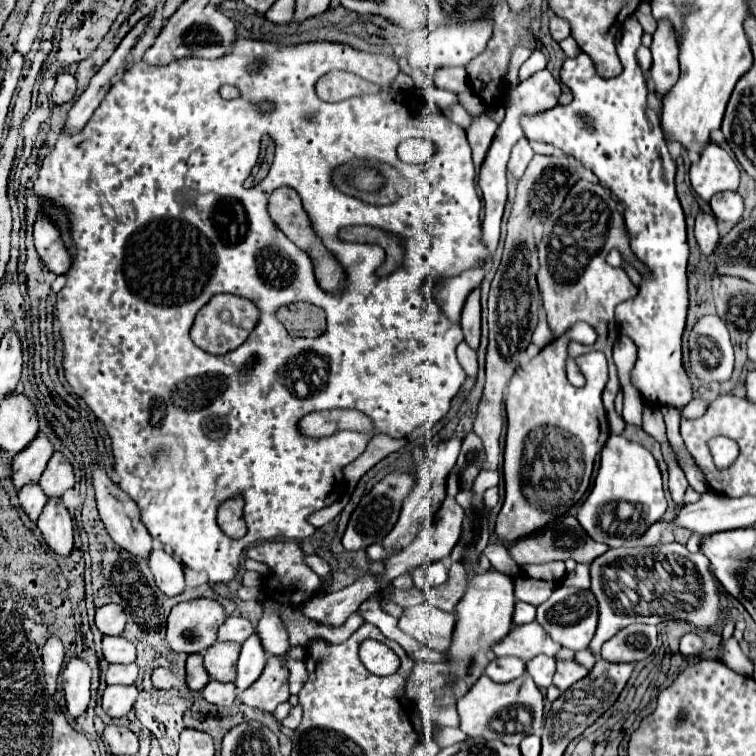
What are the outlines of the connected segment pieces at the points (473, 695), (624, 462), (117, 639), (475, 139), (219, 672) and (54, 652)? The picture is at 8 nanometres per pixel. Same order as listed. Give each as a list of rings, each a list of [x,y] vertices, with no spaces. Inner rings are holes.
[[[485,674],[469,688],[469,692],[457,700],[457,712],[459,712],[459,718],[461,718],[461,730],[469,736],[469,738],[485,738],[485,740],[495,740],[495,738],[501,738],[501,734],[497,734],[493,728],[491,728],[491,720],[499,716],[501,710],[505,710],[507,706],[513,706],[513,704],[523,704],[527,708],[531,708],[531,714],[535,718],[535,724],[533,724],[533,730],[537,730],[541,726],[541,718],[543,718],[543,694],[539,692],[537,684],[533,684],[533,678],[531,676],[521,676],[513,682],[493,682],[489,680]]]
[[[609,436],[603,452],[601,452],[601,464],[593,482],[591,494],[585,498],[585,502],[577,510],[577,520],[585,528],[585,532],[605,544],[615,544],[615,536],[607,536],[601,532],[601,526],[597,524],[597,512],[601,512],[601,504],[609,504],[609,500],[625,500],[629,504],[641,504],[645,506],[645,524],[650,526],[653,522],[661,520],[667,510],[667,500],[663,492],[663,480],[659,466],[653,458],[653,454],[643,448],[637,442],[629,442],[623,436]]]
[[[103,636],[103,656],[109,664],[129,664],[137,658],[137,648],[133,642],[125,640],[125,636]]]
[[[479,116],[475,124],[467,128],[467,140],[473,150],[473,164],[477,170],[481,168],[485,160],[485,154],[493,142],[495,130],[497,130],[497,124],[493,124],[493,120],[489,120],[487,116]]]
[[[215,642],[205,652],[205,668],[211,678],[219,682],[233,682],[235,680],[235,664],[239,658],[239,644],[225,644]]]
[[[49,636],[43,646],[43,672],[49,694],[55,694],[55,684],[61,664],[63,664],[63,644],[57,636]]]

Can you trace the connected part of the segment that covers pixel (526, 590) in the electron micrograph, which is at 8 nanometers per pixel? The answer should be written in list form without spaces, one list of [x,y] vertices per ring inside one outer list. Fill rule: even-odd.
[[[525,574],[515,578],[515,598],[521,602],[529,602],[533,606],[539,606],[541,602],[545,602],[555,588],[557,588],[557,584],[553,584],[553,582],[533,580]]]

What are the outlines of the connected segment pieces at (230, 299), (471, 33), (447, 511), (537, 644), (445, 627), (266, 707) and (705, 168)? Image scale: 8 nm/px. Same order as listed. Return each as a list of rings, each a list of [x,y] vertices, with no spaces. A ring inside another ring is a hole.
[[[217,294],[197,312],[195,324],[191,328],[191,340],[195,342],[195,346],[199,346],[209,354],[227,354],[239,348],[247,340],[257,320],[259,320],[259,310],[247,298],[233,294]]]
[[[477,20],[477,22],[465,22],[465,24],[457,24],[457,26],[437,26],[429,32],[429,36],[425,38],[425,42],[421,46],[417,46],[415,50],[409,52],[407,62],[409,68],[419,68],[419,70],[439,70],[445,66],[461,66],[465,68],[465,64],[469,64],[469,60],[473,60],[475,56],[479,56],[489,38],[491,38],[491,30],[493,30],[493,22],[489,20]]]
[[[447,496],[445,502],[441,504],[441,508],[437,510],[437,514],[433,518],[429,518],[423,528],[419,530],[419,534],[415,536],[413,544],[409,544],[407,548],[403,548],[397,556],[391,556],[387,562],[385,562],[385,568],[387,568],[387,578],[393,580],[417,566],[425,566],[425,564],[431,564],[433,560],[441,560],[445,556],[449,556],[449,552],[453,550],[453,544],[457,544],[459,536],[461,536],[461,522],[463,522],[463,510],[461,506],[455,502],[453,496]]]
[[[529,622],[523,626],[515,626],[499,644],[493,648],[497,656],[517,656],[523,662],[533,660],[537,654],[557,656],[561,646],[553,642],[553,638],[541,628],[537,622]]]
[[[429,602],[411,606],[399,618],[399,628],[427,648],[445,652],[451,644],[455,614],[443,612]]]
[[[269,656],[263,674],[259,680],[239,694],[239,702],[259,708],[263,712],[273,712],[277,704],[289,700],[289,674],[285,672],[285,660],[277,660],[277,656]]]
[[[713,142],[707,144],[699,162],[691,164],[689,168],[689,180],[693,190],[707,202],[717,192],[737,190],[739,174],[741,172],[737,162],[721,146]]]

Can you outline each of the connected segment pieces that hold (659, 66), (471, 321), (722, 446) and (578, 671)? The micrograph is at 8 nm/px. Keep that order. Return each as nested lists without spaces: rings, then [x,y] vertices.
[[[661,20],[651,44],[653,64],[649,70],[649,86],[655,94],[665,96],[673,84],[679,80],[679,62],[677,62],[677,38],[671,22]]]
[[[479,288],[469,292],[465,300],[465,308],[461,312],[461,328],[465,334],[465,342],[477,350],[481,338],[481,304],[479,304]]]
[[[715,438],[715,440],[710,440],[708,446],[714,462],[719,469],[727,468],[731,465],[733,460],[737,460],[737,444],[729,438]]]
[[[557,660],[557,672],[553,676],[553,684],[565,692],[569,686],[573,686],[577,680],[585,678],[589,670],[581,666],[577,660]]]

